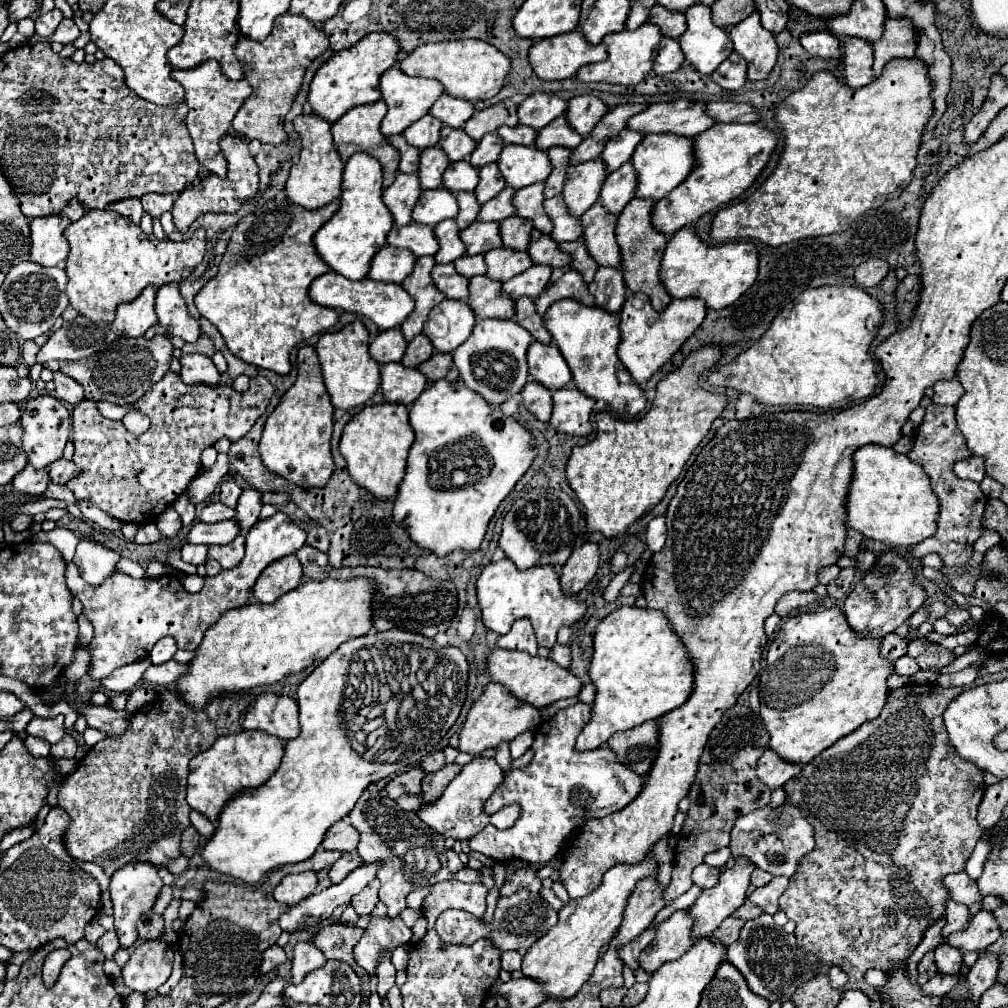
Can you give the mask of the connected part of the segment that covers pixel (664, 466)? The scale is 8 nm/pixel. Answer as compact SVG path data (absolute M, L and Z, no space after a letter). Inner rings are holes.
M715 344L703 346L703 348L695 350L693 354L689 354L679 370L667 374L657 384L655 402L653 402L651 410L639 420L625 422L625 420L613 418L609 412L597 413L595 440L591 440L585 446L575 446L573 454L569 458L569 464L567 464L567 480L569 480L569 486L573 488L573 492L577 494L579 502L587 510L587 528L589 530L601 532L607 538L615 538L615 536L623 534L647 510L655 508L663 500L671 482L677 480L677 476L683 472L685 462L689 460L693 450L699 446L699 442L705 438L713 420L721 416L721 412L725 410L725 406L729 402L729 398L725 394L711 394L711 392L703 390L697 382L699 374L713 368L721 360L721 356L723 356L723 350L721 350L721 346L715 346Z

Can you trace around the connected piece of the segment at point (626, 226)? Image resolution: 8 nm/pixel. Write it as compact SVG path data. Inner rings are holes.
M633 198L625 210L619 216L617 222L617 242L621 246L621 270L625 276L625 284L631 292L645 292L651 298L651 304L657 312L663 312L667 304L673 300L669 292L661 286L659 280L659 268L661 268L661 258L667 246L667 236L651 224L651 212L653 212L655 202L649 202L649 198Z

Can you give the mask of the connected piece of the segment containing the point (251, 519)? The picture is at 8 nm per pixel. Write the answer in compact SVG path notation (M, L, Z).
M243 486L243 492L237 502L237 522L243 532L247 532L259 520L261 506L263 506L261 492L251 486Z

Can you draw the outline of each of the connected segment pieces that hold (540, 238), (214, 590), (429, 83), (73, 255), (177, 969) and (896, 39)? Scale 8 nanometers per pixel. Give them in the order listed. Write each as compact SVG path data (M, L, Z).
M533 230L533 234L531 234L529 256L531 256L533 264L547 264L551 268L569 266L569 254L557 250L557 242L553 242L553 238L549 238L549 234L541 234L539 230Z
M285 512L263 518L247 532L247 552L243 562L237 568L223 570L213 578L205 576L205 584L197 594L185 592L175 574L135 580L123 572L113 572L101 586L89 586L79 576L75 564L67 564L67 586L71 594L81 600L83 614L95 628L95 636L89 644L91 680L101 684L101 680L105 680L105 676L109 676L113 670L149 656L149 650L163 636L175 636L179 648L195 650L205 636L207 626L213 626L213 622L217 622L225 610L235 610L249 602L249 592L265 566L273 560L295 554L305 540L307 532L299 528Z
M389 68L383 76L381 76L381 94L383 100L389 106L387 116L381 122L381 132L385 136L393 136L393 134L403 134L413 122L417 122L421 116L425 116L431 106L435 104L435 100L443 94L443 84L439 80L431 80L431 78L411 78L405 72L401 72L399 68Z
M87 210L83 218L77 222L71 222L65 230L65 238L69 240L71 252L67 256L67 296L69 302L79 314L91 318L91 320L103 320L111 322L115 316L115 308L121 302L135 300L145 286L163 286L167 282L183 282L197 264L201 264L205 254L205 230L195 230L195 234L189 240L183 242L171 242L171 240L157 240L157 244L141 232L141 228L129 220L125 220L121 214L111 210Z
M177 950L175 962L173 962L173 974L171 974L169 980L159 988L159 994L169 994L169 992L177 986L177 982L181 980L181 976L183 976L183 956L181 956L181 952Z
M887 18L883 36L873 42L875 50L875 64L873 74L879 76L885 64L893 58L915 58L915 38L913 38L913 24L909 18Z

